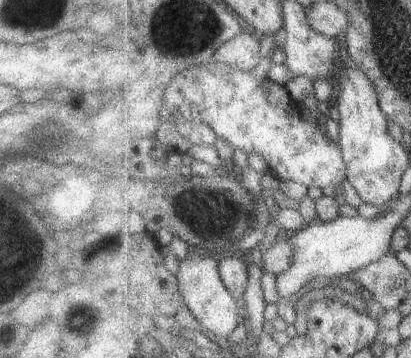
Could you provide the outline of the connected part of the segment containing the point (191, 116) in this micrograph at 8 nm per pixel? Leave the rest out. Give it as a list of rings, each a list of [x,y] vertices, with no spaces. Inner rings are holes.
[[[207,63],[199,67],[187,67],[187,75],[179,75],[171,89],[167,89],[167,103],[164,103],[163,117],[165,121],[174,120],[201,121],[213,128],[219,138],[224,139],[235,149],[259,155],[266,162],[267,170],[278,180],[294,181],[304,188],[341,186],[347,180],[347,165],[343,159],[339,143],[333,142],[319,129],[317,121],[303,121],[302,109],[297,101],[291,98],[289,91],[278,90],[268,77],[257,77],[249,71],[235,69],[227,63]]]

